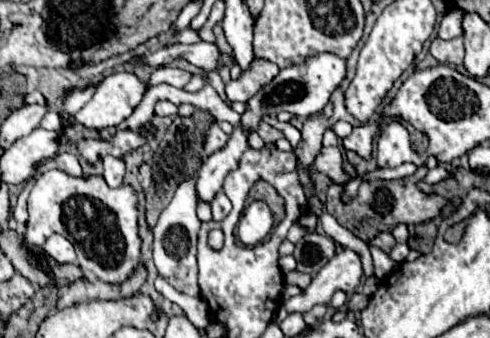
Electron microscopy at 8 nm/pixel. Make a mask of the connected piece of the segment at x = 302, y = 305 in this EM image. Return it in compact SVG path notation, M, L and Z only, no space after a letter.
M343 249L319 273L313 275L307 289L287 299L283 305L287 313L305 315L315 305L329 305L335 291L353 293L355 287L361 283L361 277L363 277L363 267L359 255L349 249Z

